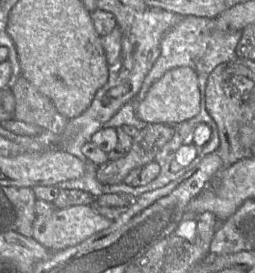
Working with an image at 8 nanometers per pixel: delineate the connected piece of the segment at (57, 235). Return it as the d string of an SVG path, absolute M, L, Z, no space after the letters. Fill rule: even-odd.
M74 205L37 215L33 222L32 238L51 252L77 245L93 234L107 229L113 221L98 214L91 205Z

